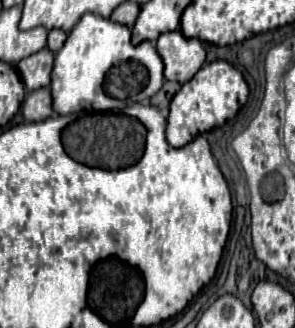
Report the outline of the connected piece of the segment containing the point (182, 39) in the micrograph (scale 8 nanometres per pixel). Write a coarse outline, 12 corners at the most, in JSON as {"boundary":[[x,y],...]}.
{"boundary":[[180,30],[156,42],[164,78],[188,82],[204,64],[198,38]]}

